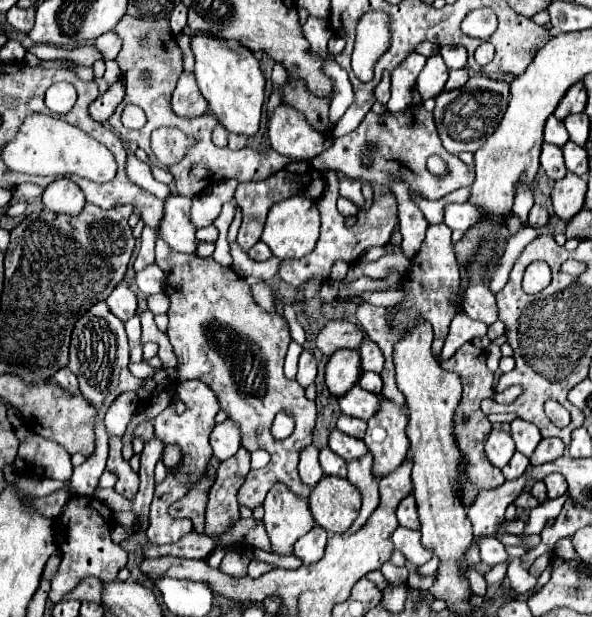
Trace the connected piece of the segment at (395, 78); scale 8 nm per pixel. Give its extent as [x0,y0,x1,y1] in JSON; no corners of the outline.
[387,52,427,112]

